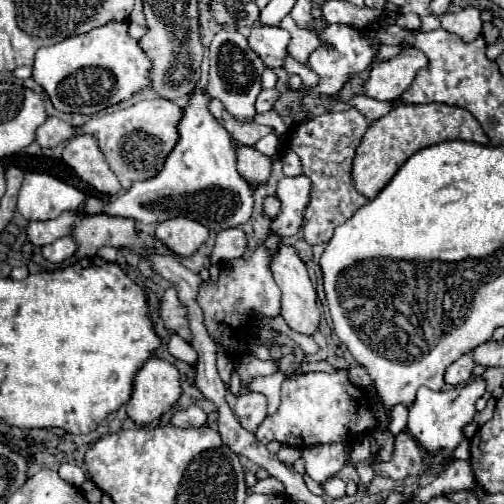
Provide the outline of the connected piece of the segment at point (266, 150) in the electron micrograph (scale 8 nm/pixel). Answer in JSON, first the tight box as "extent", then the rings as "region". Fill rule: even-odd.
{"extent":[253,134,279,156],"region":[[[267,134],[253,148],[259,150],[261,154],[265,154],[265,156],[275,156],[277,154],[277,146],[279,146],[279,138],[275,134]]]}

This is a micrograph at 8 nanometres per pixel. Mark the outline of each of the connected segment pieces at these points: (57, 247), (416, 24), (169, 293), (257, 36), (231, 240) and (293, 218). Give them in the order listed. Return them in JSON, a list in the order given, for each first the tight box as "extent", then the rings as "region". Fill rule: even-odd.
[{"extent":[41,238,75,264],"region":[[[61,238],[61,240],[53,242],[53,244],[43,246],[41,252],[45,260],[49,260],[49,262],[53,262],[53,264],[61,264],[63,260],[67,260],[67,258],[73,256],[75,244],[73,244],[73,240],[69,240],[69,238]]]},{"extent":[396,12,421,30],"region":[[[408,12],[400,14],[396,20],[396,24],[407,30],[417,30],[420,27],[421,20],[419,15]]]},{"extent":[157,286,189,342],"region":[[[173,286],[163,292],[157,312],[163,318],[167,330],[179,334],[185,342],[189,342],[189,320],[185,320],[185,304],[177,300],[177,290]]]},{"extent":[249,26,289,68],"region":[[[253,26],[249,38],[249,46],[257,56],[261,56],[267,68],[281,68],[283,58],[287,54],[289,32],[281,28],[267,28],[267,26]]]},{"extent":[211,228,247,264],"region":[[[239,228],[221,230],[215,238],[215,246],[213,246],[213,252],[211,252],[211,262],[223,264],[229,258],[243,256],[245,250],[247,250],[247,242],[245,242],[245,236]]]},{"extent":[269,176,311,236],"region":[[[295,176],[295,178],[283,178],[277,184],[277,200],[281,200],[281,212],[277,214],[277,220],[271,220],[269,230],[279,236],[295,236],[301,228],[303,212],[309,202],[309,188],[311,180],[307,176]]]}]

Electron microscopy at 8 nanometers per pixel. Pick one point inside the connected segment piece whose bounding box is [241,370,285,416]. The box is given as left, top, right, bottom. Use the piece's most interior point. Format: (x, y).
(270, 385)

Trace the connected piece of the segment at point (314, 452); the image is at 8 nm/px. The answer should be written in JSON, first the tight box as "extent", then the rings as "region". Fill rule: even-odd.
{"extent":[303,444,349,486],"region":[[[317,444],[303,450],[305,472],[323,486],[329,478],[333,478],[349,460],[347,444]]]}

